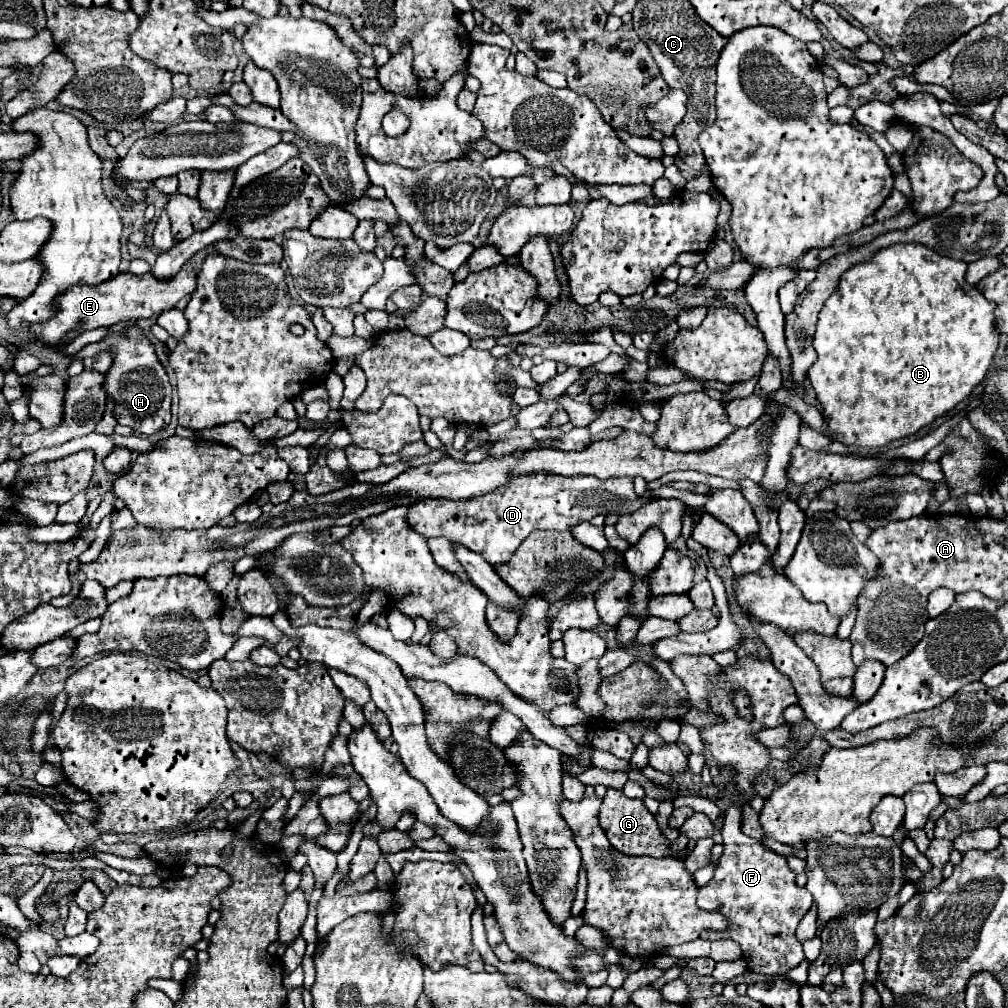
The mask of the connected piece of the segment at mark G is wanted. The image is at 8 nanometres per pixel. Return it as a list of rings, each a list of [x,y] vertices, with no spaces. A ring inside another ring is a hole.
[[[607,788],[603,806],[599,812],[599,824],[605,830],[613,848],[629,856],[671,856],[671,844],[663,838],[653,814],[639,798],[627,798],[621,790]]]

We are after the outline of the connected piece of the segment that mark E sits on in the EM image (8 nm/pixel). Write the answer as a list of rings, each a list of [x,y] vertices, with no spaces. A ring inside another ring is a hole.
[[[189,264],[181,268],[181,272],[171,282],[159,282],[153,274],[133,276],[133,274],[117,274],[115,278],[101,282],[99,286],[71,286],[63,294],[55,298],[55,316],[47,322],[29,324],[29,330],[47,346],[55,346],[63,342],[69,334],[83,334],[93,328],[111,326],[125,320],[139,318],[155,318],[163,310],[173,308],[185,294],[191,294],[195,288],[195,272]]]

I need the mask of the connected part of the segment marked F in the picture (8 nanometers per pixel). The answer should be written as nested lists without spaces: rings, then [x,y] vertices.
[[[739,798],[725,812],[725,822],[721,828],[723,844],[727,846],[717,862],[715,876],[709,884],[699,888],[697,906],[707,912],[719,912],[729,920],[729,928],[721,932],[702,931],[703,940],[731,938],[741,944],[743,958],[749,970],[755,974],[787,974],[791,968],[805,960],[799,938],[795,936],[797,924],[807,914],[813,904],[811,894],[797,886],[795,874],[789,870],[785,856],[765,848],[759,840],[747,838],[741,832],[741,814],[749,798]]]

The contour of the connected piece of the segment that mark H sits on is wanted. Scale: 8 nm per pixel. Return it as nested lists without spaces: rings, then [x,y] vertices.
[[[131,324],[123,330],[107,334],[97,344],[87,344],[73,359],[95,356],[100,352],[111,352],[113,364],[107,370],[107,394],[115,400],[115,420],[123,426],[131,426],[139,434],[153,434],[165,426],[165,418],[171,418],[171,384],[169,376],[155,354],[155,344],[145,336],[143,328]]]

